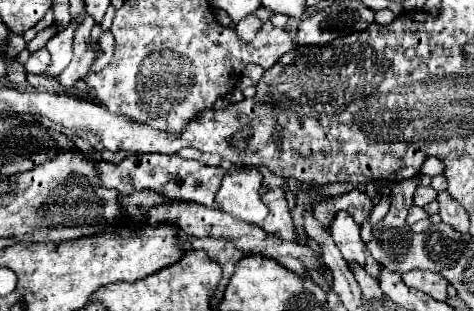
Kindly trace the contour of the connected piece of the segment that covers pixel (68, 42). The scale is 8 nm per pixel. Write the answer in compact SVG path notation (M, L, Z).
M78 16L72 18L70 26L66 30L62 30L60 34L56 34L48 44L48 52L52 56L52 64L48 66L46 74L50 76L58 76L68 64L70 64L70 58L72 58L72 36L74 36L74 30L78 28Z

